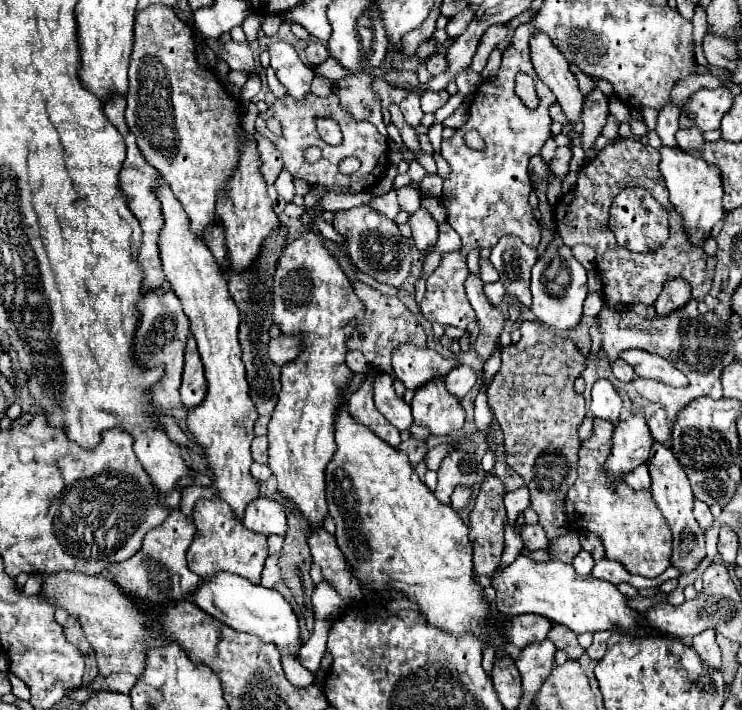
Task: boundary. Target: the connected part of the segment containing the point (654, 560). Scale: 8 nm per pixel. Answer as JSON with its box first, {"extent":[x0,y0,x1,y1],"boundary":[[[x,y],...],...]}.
{"extent":[567,418,671,578],"boundary":[[[593,418],[593,436],[579,448],[579,478],[567,492],[567,524],[571,530],[589,530],[603,538],[605,556],[621,562],[631,574],[657,578],[671,566],[671,530],[655,506],[651,492],[631,490],[625,482],[619,482],[615,492],[607,486],[605,460],[611,452],[611,422]]]}

